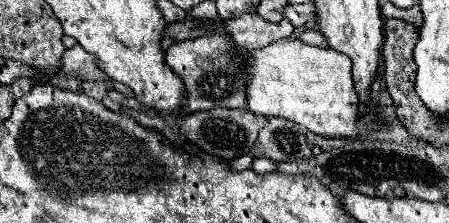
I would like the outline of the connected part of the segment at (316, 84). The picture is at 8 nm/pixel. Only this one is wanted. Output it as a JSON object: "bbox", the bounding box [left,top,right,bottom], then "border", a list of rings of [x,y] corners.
{"bbox":[231,38,359,136],"border":[[[297,38],[277,40],[275,44],[269,44],[267,48],[251,50],[251,52],[243,48],[233,48],[231,56],[235,56],[235,60],[239,60],[241,56],[241,62],[245,62],[247,74],[251,74],[251,80],[247,80],[245,96],[247,96],[247,108],[253,114],[279,116],[323,136],[355,136],[357,134],[357,122],[359,122],[357,102],[359,100],[353,86],[353,78],[351,78],[349,56],[335,52],[333,48],[307,46]]]}

